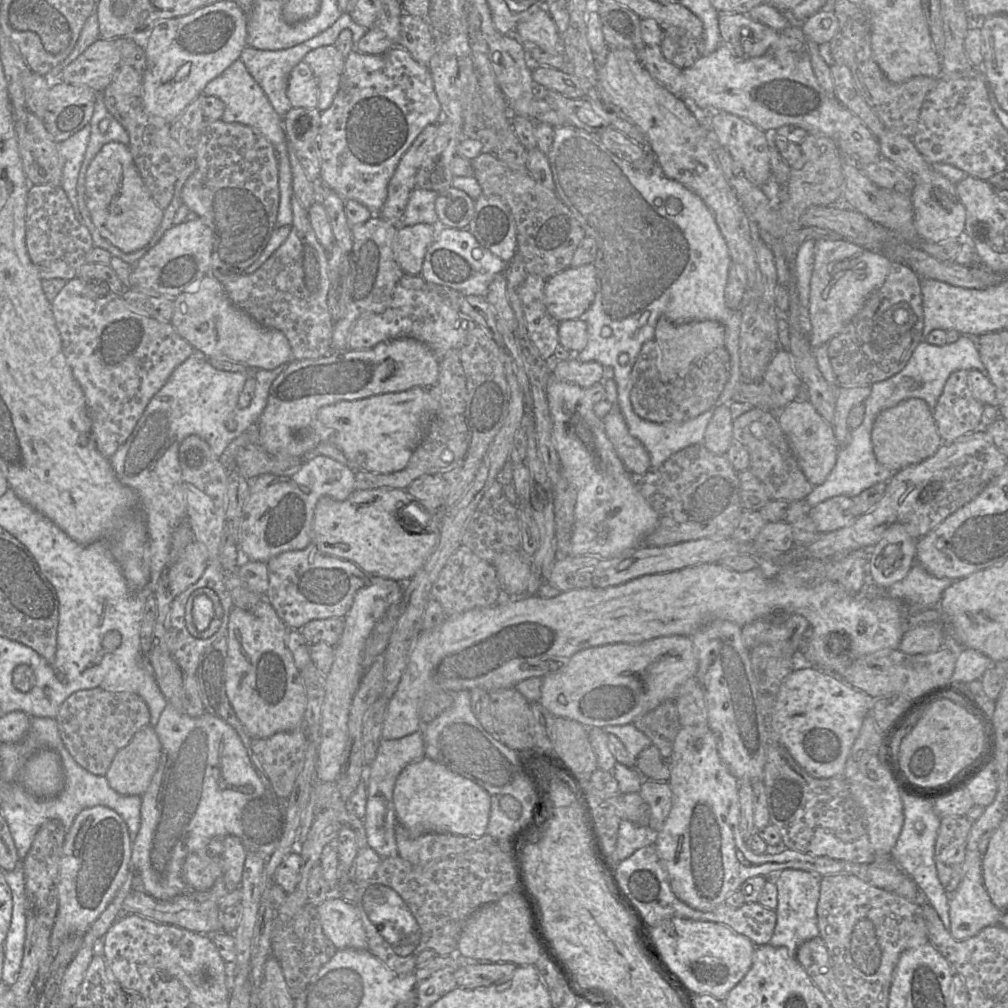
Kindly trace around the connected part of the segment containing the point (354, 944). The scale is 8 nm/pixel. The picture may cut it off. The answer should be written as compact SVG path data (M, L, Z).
M329 898L316 908L324 934L338 950L368 950L363 924L353 903Z

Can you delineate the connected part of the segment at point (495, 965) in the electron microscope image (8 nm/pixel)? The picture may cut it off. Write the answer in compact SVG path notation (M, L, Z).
M512 962L462 963L453 976L459 987L475 989L510 980L516 968Z

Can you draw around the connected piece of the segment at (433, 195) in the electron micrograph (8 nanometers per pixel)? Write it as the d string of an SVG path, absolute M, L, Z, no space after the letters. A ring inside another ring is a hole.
M415 188L410 194L399 226L416 224L438 225L439 218L435 211L438 192Z

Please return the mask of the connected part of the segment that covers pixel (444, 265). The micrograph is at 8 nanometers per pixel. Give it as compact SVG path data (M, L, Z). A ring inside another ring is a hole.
M439 227L429 246L420 276L428 283L456 290L464 295L486 297L492 280L506 271L508 263L481 246L468 229Z

